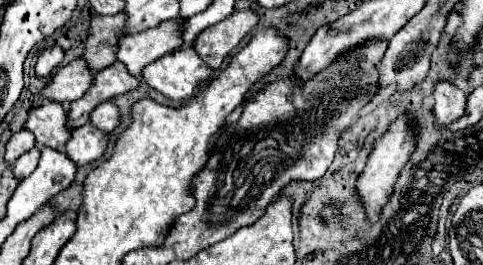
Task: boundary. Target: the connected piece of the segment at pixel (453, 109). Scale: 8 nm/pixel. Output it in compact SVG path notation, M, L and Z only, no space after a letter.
M443 81L435 85L433 97L435 97L433 115L441 125L451 125L459 117L463 117L465 107L467 107L467 95L459 87Z

